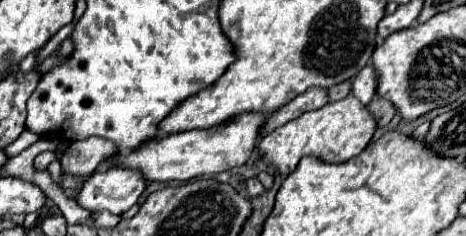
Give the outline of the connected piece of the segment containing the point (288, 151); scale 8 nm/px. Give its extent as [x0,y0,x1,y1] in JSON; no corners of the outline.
[258,95,376,175]

